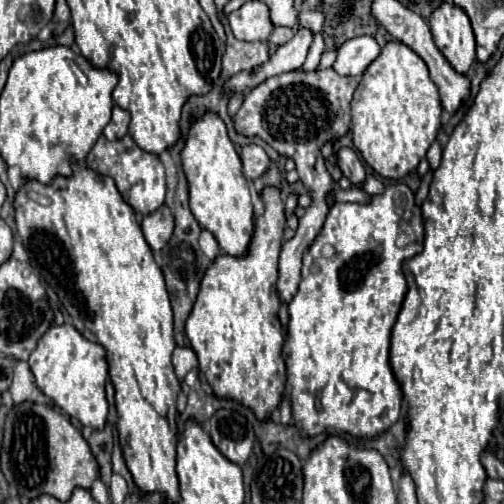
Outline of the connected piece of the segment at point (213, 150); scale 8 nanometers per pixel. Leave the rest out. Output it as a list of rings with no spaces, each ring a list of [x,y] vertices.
[[[206,114],[194,122],[182,150],[184,172],[190,188],[190,210],[200,226],[216,238],[220,250],[228,256],[248,254],[254,236],[254,206],[248,180],[242,172],[240,156],[234,144],[228,140],[226,126],[216,114]]]

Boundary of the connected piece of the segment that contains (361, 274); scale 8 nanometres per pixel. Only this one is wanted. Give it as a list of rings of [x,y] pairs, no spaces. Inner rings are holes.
[[[404,184],[386,186],[386,192],[372,196],[370,204],[334,202],[330,206],[320,234],[304,254],[302,282],[288,304],[290,318],[282,346],[292,420],[302,438],[314,438],[326,432],[348,432],[354,438],[372,440],[390,430],[400,418],[402,394],[388,362],[390,332],[408,292],[402,262],[422,250],[422,236],[420,208],[414,204],[412,190]],[[402,234],[408,238],[412,234],[412,238],[408,246],[400,248],[398,236]]]

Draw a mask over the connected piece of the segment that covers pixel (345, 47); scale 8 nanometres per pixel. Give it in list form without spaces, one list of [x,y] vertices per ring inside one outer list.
[[[358,36],[338,46],[338,58],[332,68],[342,76],[360,78],[380,52],[382,50],[372,36]]]

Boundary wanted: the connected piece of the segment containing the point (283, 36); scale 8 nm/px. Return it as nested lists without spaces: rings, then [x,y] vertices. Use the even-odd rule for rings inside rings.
[[[274,28],[272,34],[270,34],[270,38],[268,38],[268,42],[280,46],[280,44],[286,44],[290,40],[290,36],[294,36],[292,28]]]

